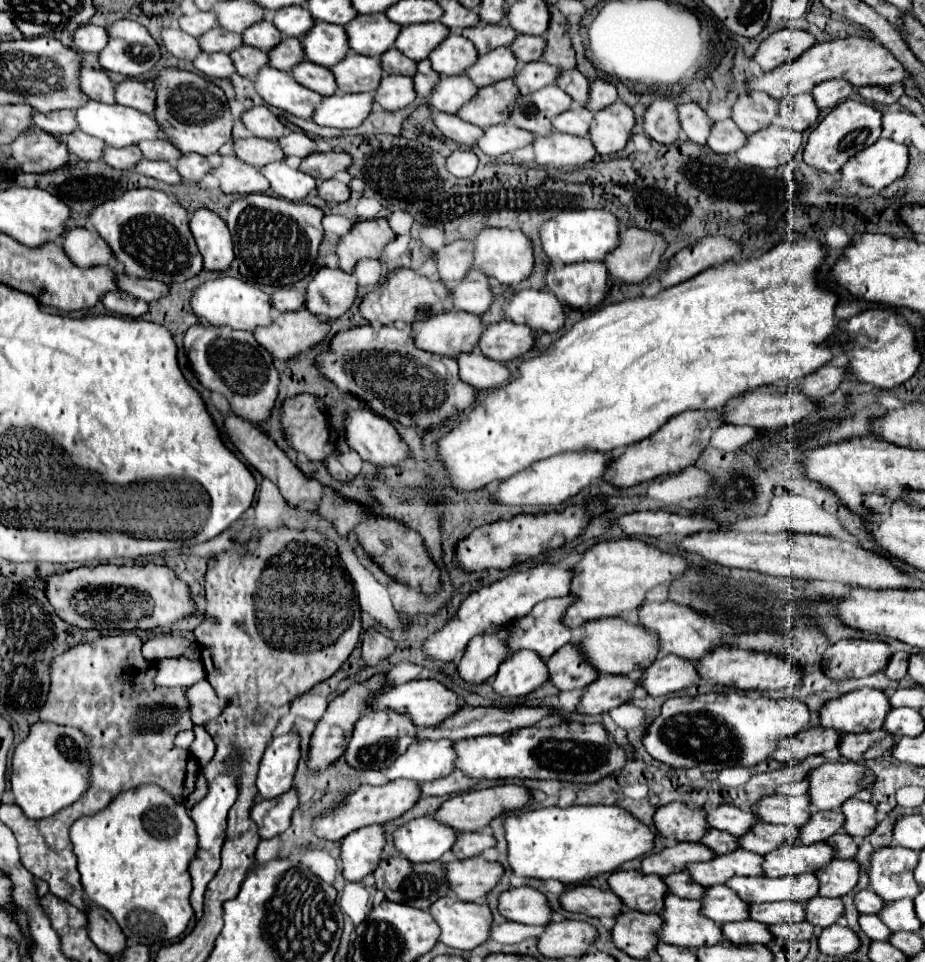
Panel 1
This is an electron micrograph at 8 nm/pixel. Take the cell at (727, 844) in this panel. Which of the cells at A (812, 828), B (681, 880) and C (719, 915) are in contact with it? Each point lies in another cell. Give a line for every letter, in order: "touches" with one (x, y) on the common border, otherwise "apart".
A: apart
B: apart
C: apart

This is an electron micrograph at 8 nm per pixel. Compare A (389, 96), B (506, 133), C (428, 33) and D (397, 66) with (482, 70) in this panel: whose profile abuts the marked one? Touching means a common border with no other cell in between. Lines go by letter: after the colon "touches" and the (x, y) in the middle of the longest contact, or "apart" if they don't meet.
A: apart
B: apart
C: apart
D: apart

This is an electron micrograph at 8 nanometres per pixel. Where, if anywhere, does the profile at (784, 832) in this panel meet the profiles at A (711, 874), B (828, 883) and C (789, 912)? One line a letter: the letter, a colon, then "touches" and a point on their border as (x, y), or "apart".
A: touches (750, 851)
B: apart
C: apart

